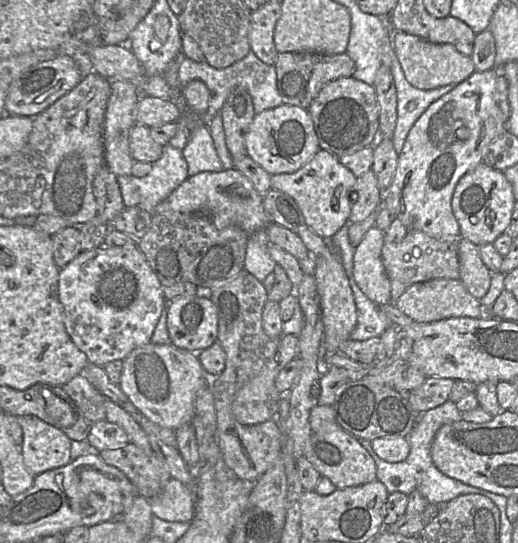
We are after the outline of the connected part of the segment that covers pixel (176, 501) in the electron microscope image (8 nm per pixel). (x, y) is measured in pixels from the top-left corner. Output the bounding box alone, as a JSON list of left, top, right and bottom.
[150,478,195,522]

